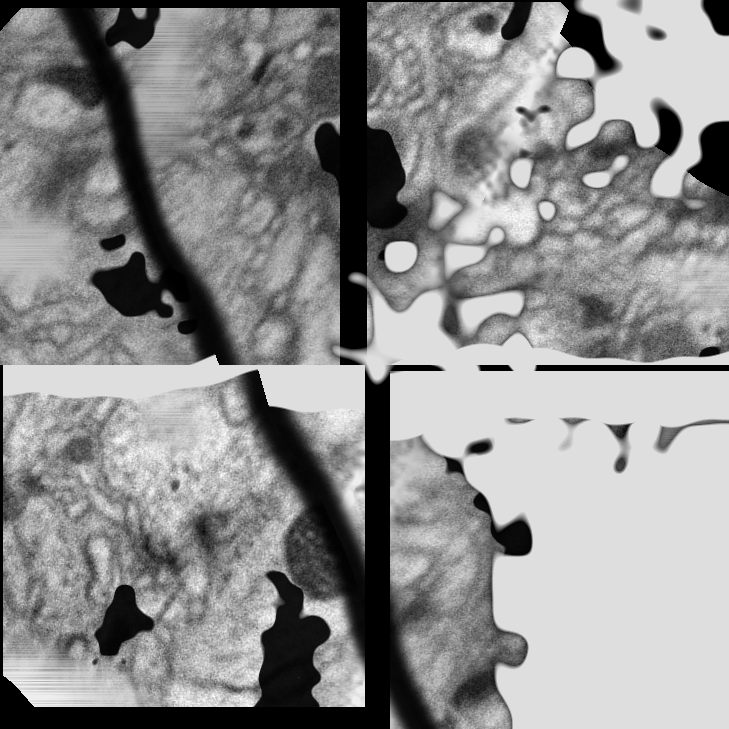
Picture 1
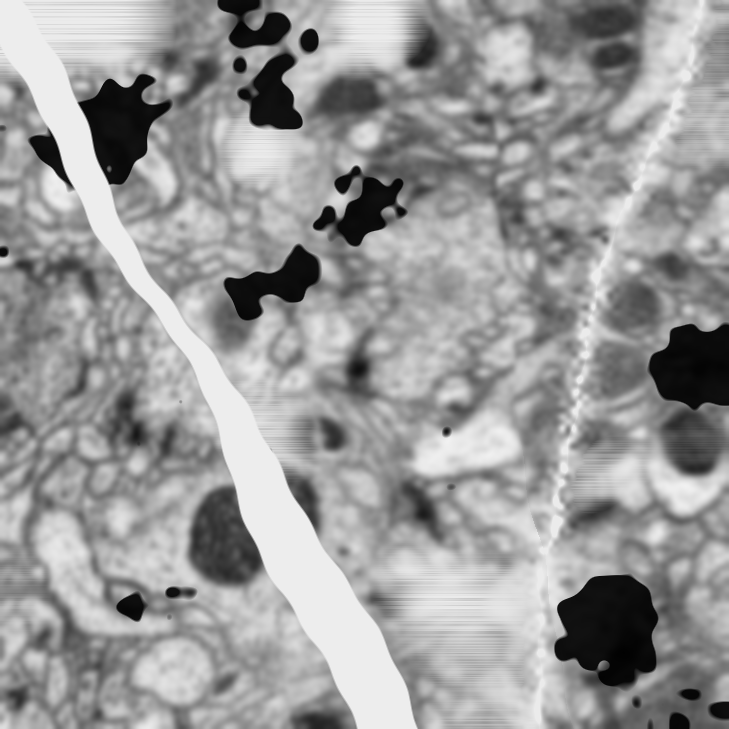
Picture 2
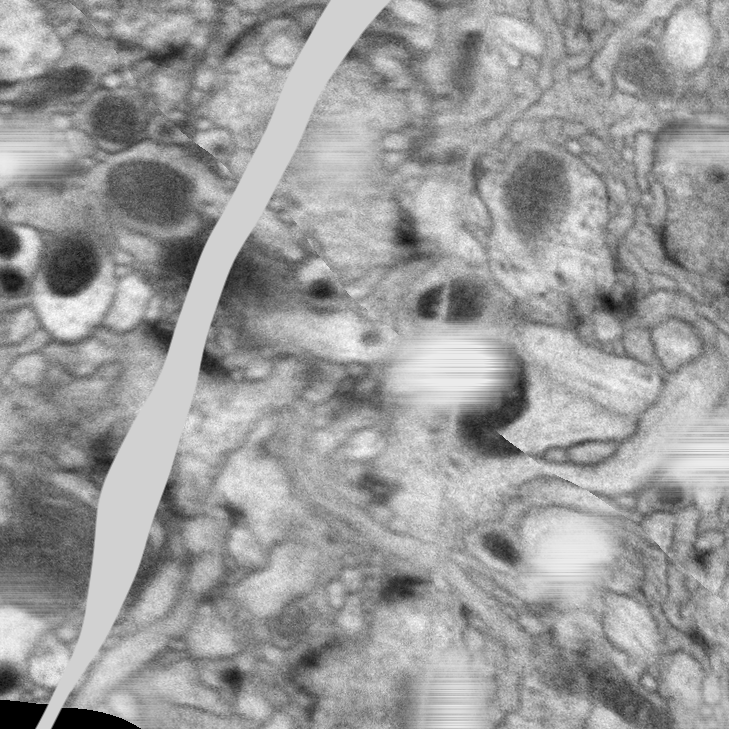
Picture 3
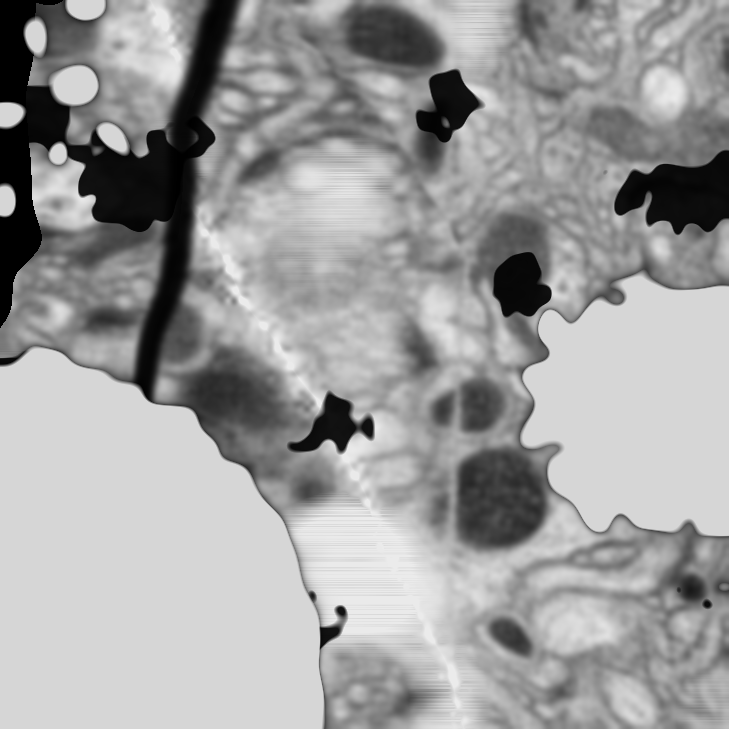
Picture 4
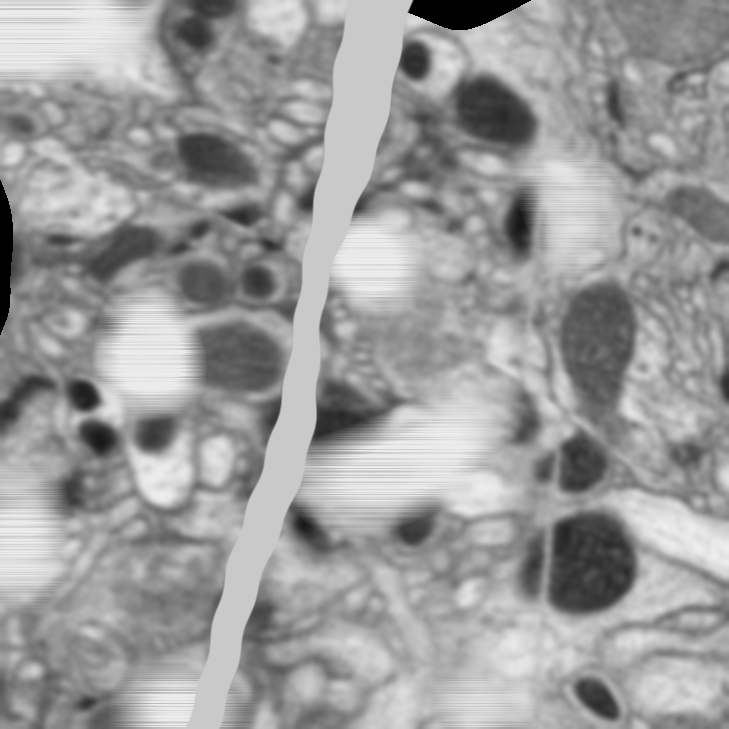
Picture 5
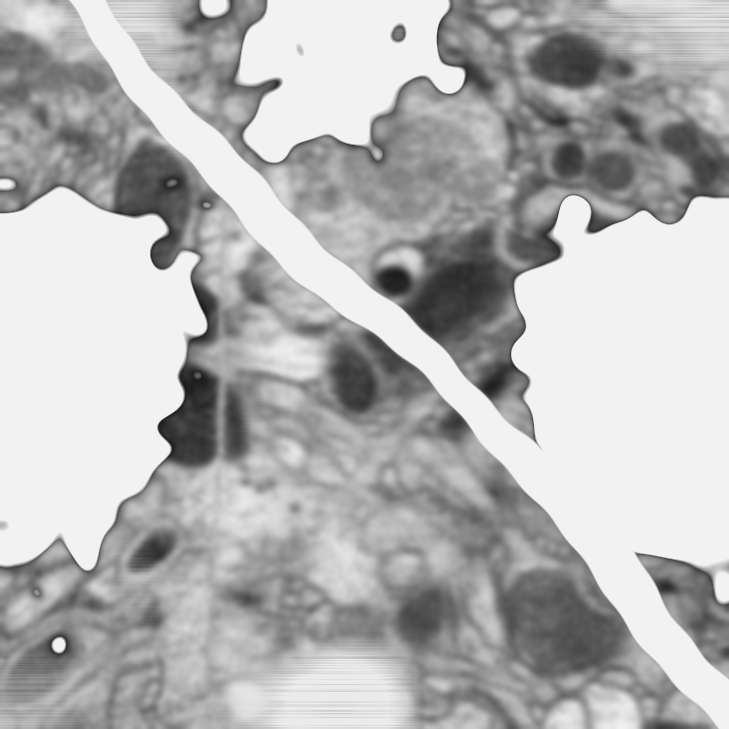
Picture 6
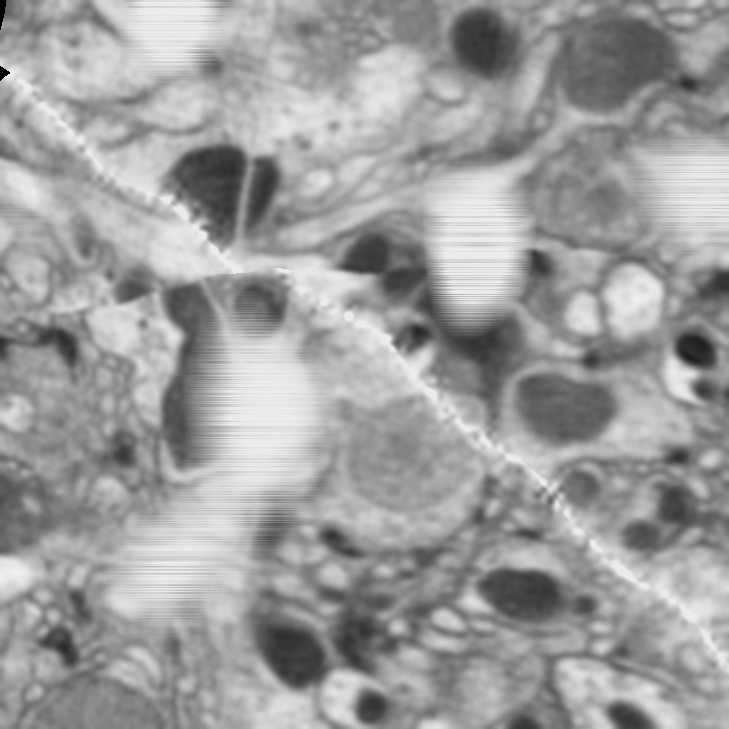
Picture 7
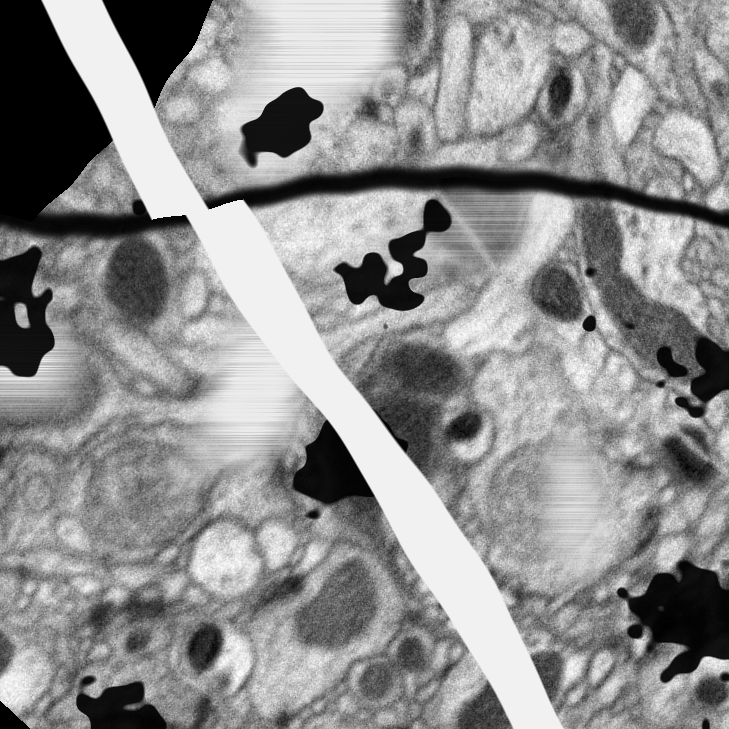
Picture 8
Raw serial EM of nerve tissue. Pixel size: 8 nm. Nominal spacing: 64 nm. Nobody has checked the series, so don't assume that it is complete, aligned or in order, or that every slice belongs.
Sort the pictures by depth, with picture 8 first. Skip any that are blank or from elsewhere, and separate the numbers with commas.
8, 7, 6, 5, 4, 3, 2, 1

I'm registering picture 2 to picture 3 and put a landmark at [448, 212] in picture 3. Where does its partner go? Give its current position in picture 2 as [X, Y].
[316, 341]

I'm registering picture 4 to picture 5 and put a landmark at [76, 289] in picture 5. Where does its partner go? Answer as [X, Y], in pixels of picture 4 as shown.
[59, 280]

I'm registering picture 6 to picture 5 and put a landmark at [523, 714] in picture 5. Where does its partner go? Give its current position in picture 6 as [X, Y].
[223, 573]

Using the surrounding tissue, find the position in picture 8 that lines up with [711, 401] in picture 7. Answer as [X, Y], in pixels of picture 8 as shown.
[223, 696]

